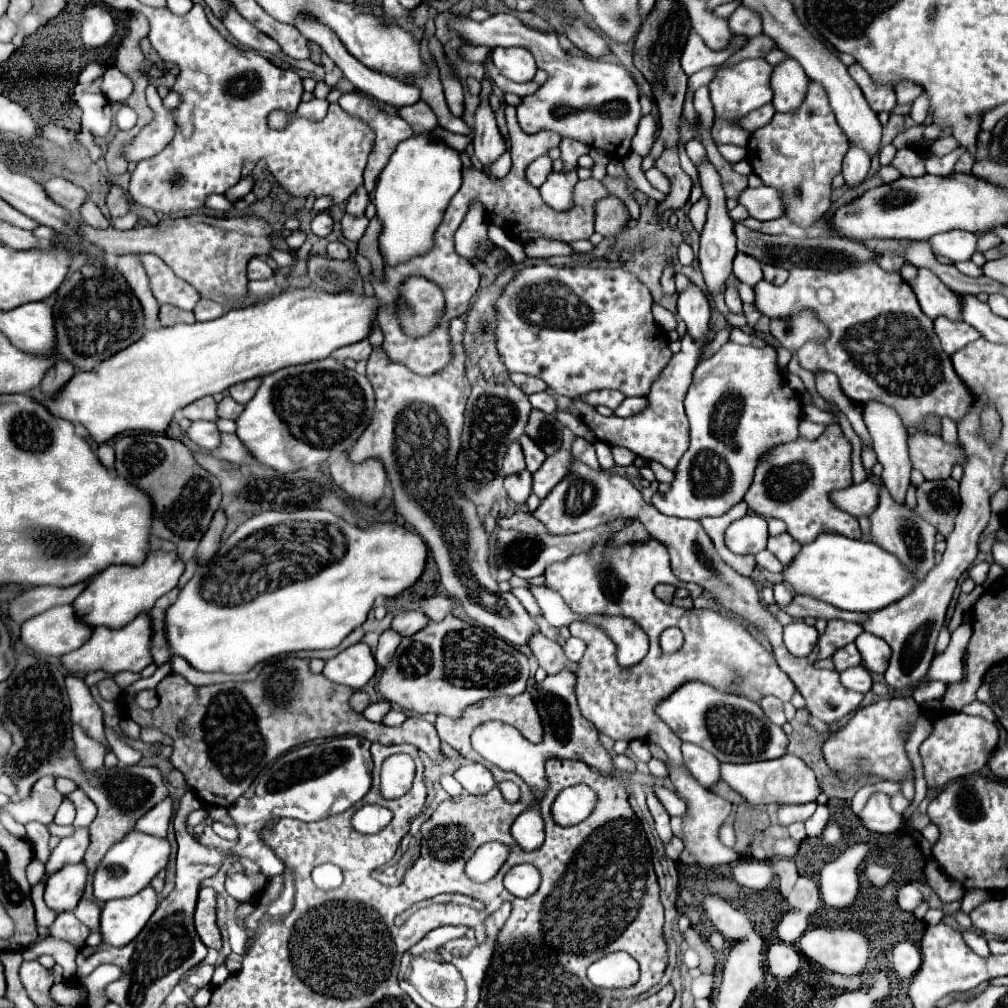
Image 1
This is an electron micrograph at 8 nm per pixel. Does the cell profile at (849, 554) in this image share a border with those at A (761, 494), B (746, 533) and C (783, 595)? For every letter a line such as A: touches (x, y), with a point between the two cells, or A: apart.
A: touches (833, 532)
B: apart
C: touches (788, 587)

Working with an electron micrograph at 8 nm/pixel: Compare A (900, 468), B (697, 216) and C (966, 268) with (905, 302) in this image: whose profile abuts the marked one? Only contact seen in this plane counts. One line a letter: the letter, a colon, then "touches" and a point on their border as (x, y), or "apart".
A: touches (888, 406)
B: apart
C: apart

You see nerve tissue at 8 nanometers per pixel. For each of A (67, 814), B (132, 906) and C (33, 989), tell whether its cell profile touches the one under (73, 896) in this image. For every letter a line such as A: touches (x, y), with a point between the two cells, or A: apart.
A: apart
B: apart
C: apart

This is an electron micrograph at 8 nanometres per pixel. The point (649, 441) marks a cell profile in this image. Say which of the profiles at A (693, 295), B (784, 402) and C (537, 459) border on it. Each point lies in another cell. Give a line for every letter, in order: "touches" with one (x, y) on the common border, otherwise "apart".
A: touches (693, 340)
B: touches (687, 417)
C: apart

